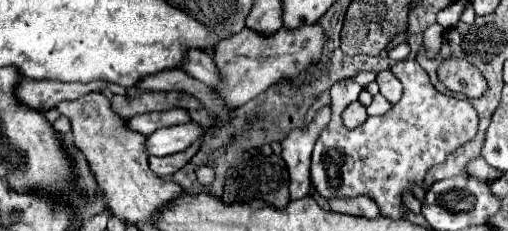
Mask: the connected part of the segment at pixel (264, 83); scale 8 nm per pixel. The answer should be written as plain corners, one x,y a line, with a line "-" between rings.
316,22
312,26
302,26
298,30
280,28
274,34
254,32
244,28
242,32
222,40
214,50
214,63
219,70
221,83
216,90
226,100
230,108
238,108
258,94
266,92
272,84
284,78
296,78
304,70
316,66
322,58
326,34
324,28

